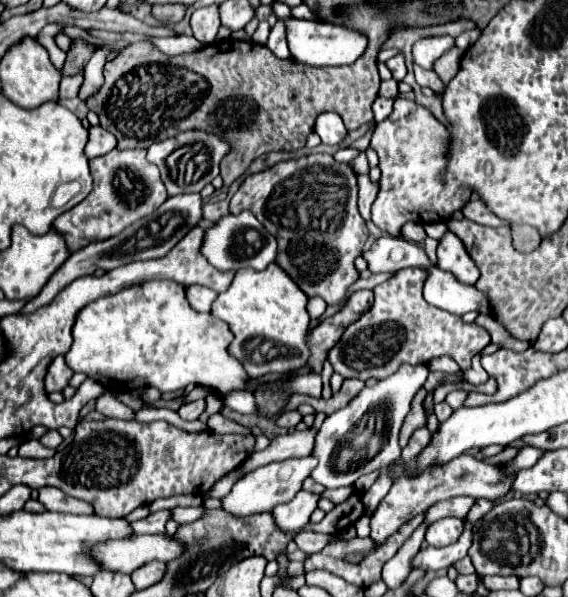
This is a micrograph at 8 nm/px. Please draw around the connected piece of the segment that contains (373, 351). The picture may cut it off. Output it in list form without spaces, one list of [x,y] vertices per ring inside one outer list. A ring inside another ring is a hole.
[[[404,268],[374,288],[372,308],[352,322],[328,352],[328,362],[334,372],[344,378],[358,378],[366,382],[370,378],[388,378],[396,372],[396,368],[400,368],[400,364],[428,364],[438,356],[452,356],[462,370],[470,366],[474,354],[490,344],[490,334],[486,328],[462,322],[460,316],[428,306],[422,296],[424,280],[424,270]]]

